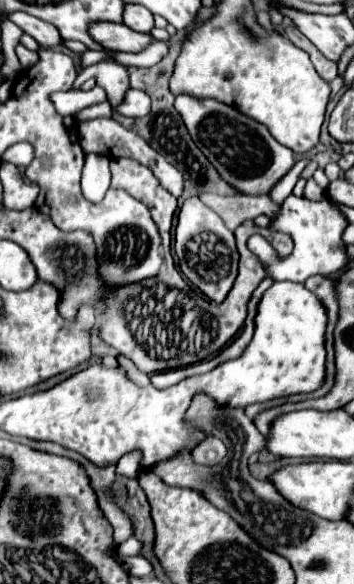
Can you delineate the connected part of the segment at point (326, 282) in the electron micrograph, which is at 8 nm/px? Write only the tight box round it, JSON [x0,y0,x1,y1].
[304,274,338,320]

